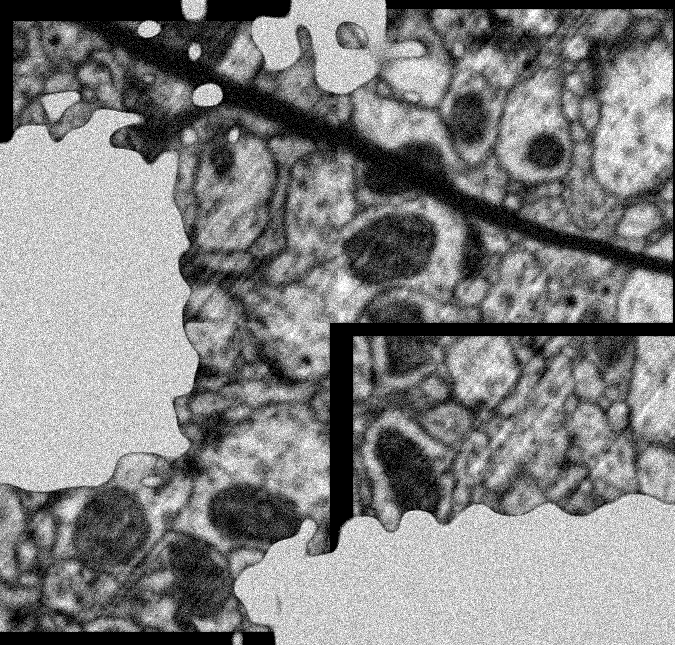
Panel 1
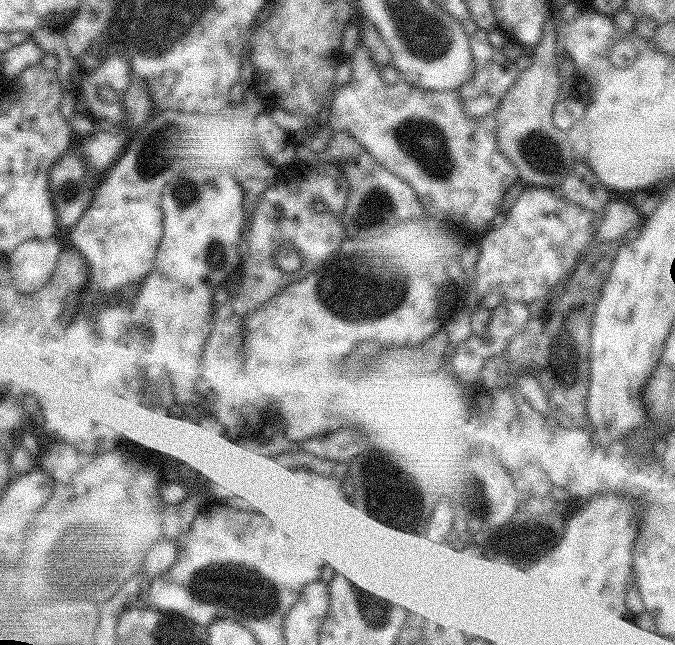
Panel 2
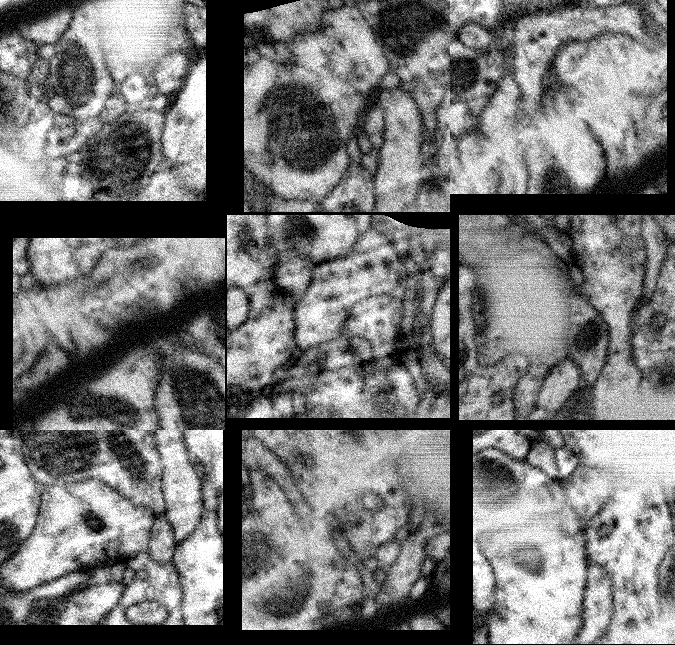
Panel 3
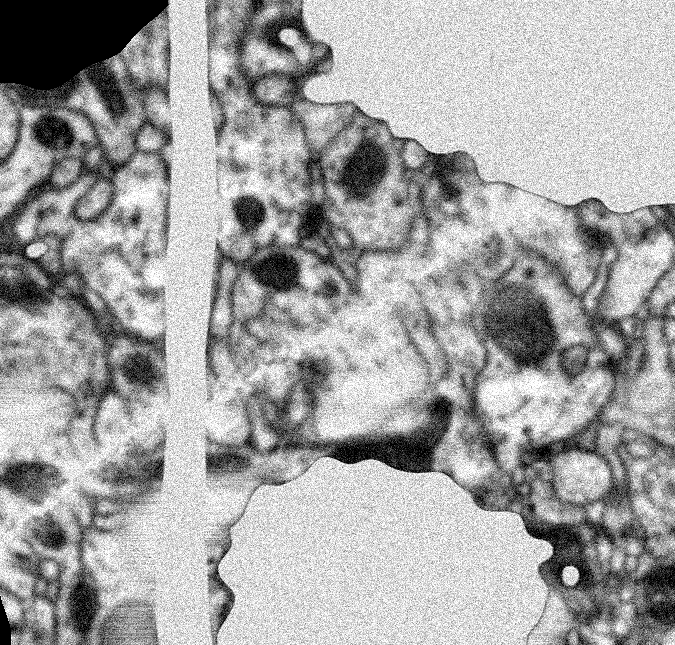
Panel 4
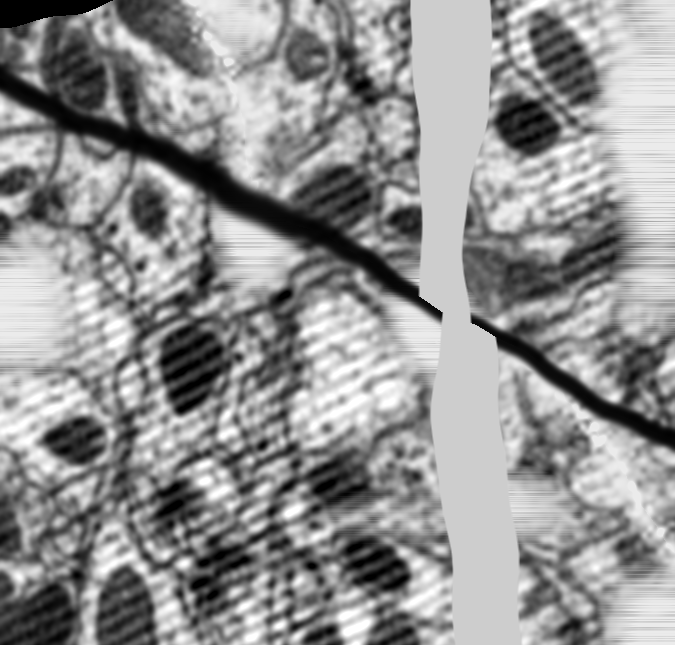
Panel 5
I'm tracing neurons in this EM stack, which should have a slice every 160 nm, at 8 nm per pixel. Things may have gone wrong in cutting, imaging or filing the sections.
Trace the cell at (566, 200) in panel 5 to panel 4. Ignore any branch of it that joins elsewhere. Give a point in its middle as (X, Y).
(493, 193)

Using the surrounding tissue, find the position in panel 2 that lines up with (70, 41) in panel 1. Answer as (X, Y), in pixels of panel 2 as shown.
(24, 14)

